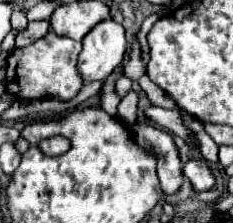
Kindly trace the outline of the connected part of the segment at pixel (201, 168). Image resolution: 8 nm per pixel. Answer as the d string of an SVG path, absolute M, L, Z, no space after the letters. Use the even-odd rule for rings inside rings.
M188 161L182 167L182 173L192 183L194 191L206 191L214 185L214 175L206 161Z

